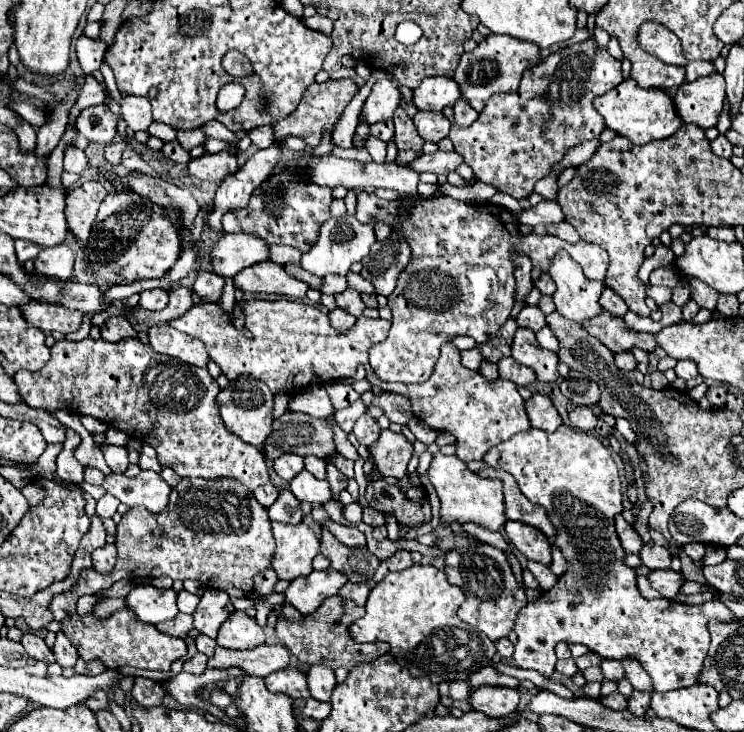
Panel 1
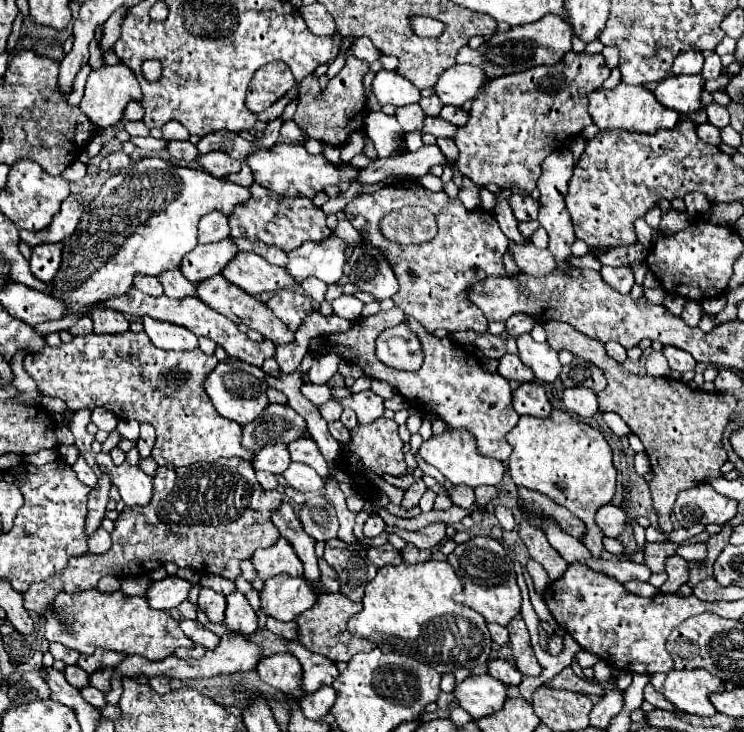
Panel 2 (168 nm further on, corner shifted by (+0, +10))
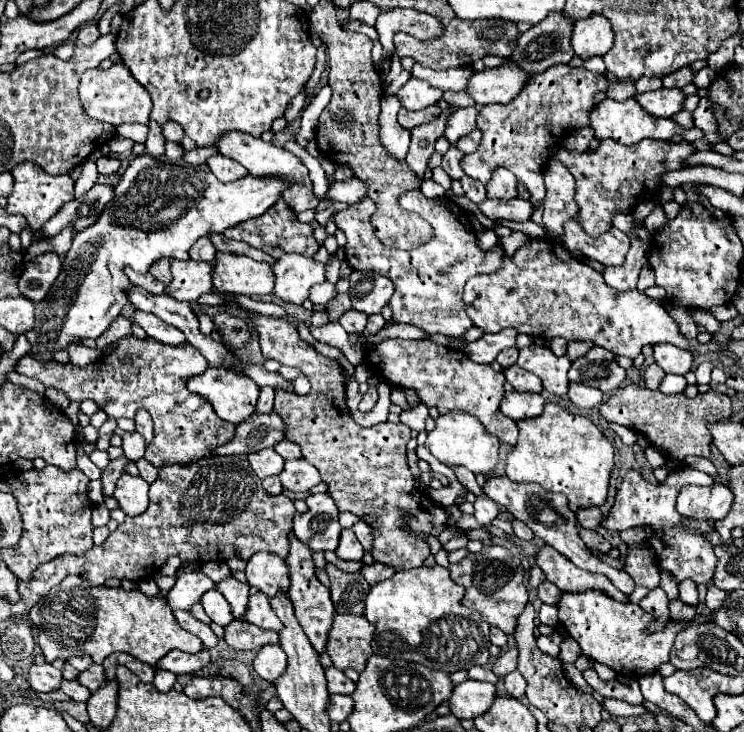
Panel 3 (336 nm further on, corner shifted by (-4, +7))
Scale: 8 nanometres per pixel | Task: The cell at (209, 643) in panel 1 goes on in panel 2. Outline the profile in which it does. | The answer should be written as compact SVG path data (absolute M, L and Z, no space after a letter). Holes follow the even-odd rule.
M182 620L182 622L180 622L180 628L182 628L182 632L184 632L194 644L200 644L200 646L204 646L204 648L208 648L208 650L214 650L214 648L218 646L218 642L220 642L220 638L218 638L212 630L204 628L204 626L198 624L196 620Z

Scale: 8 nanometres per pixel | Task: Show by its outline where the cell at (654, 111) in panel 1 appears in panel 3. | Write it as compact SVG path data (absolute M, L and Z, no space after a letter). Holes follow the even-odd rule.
M604 99L598 103L598 107L590 113L590 127L594 129L594 135L598 141L602 139L614 139L622 145L634 145L642 139L658 139L658 141L670 141L674 135L680 135L682 139L694 141L694 139L702 139L704 133L698 131L696 127L692 129L680 129L678 123L674 123L672 119L662 119L662 117L654 117L648 115L646 111L642 111L642 107L638 103L634 103L634 99L626 99L626 101L614 101L614 99Z

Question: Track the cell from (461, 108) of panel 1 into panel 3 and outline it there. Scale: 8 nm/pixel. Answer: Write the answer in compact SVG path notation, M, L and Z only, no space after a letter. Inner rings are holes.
M462 107L450 115L448 125L446 125L446 133L444 133L446 139L450 141L450 145L454 145L460 137L464 137L476 129L476 117L478 117L476 107Z

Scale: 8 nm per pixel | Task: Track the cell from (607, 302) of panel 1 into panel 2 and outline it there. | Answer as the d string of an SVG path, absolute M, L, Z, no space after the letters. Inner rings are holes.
M602 266L600 270L602 278L606 284L610 284L614 290L618 290L620 294L630 294L632 286L634 286L634 274L630 268L610 268L610 266Z

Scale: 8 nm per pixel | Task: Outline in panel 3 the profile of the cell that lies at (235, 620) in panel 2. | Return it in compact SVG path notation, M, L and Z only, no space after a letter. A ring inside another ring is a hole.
M226 577L224 581L220 581L216 585L216 589L226 597L226 601L230 603L232 607L232 613L236 619L240 619L246 611L246 605L248 605L248 583L242 583L242 581L236 581L234 577Z

